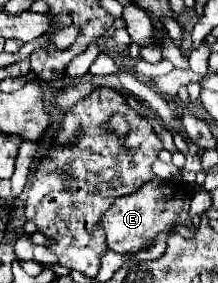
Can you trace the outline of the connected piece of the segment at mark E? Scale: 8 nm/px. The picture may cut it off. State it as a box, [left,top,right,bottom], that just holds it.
[100,178,192,254]

